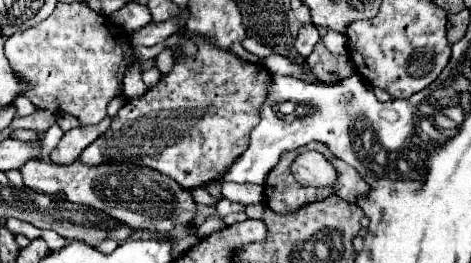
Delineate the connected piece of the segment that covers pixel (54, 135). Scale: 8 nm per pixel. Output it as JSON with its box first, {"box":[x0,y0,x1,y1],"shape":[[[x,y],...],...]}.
{"box":[40,124,62,162],"shape":[[[54,124],[52,128],[48,128],[48,132],[42,136],[42,150],[40,150],[40,160],[48,162],[48,154],[54,150],[54,146],[60,142],[62,138],[62,130],[58,124]]]}

